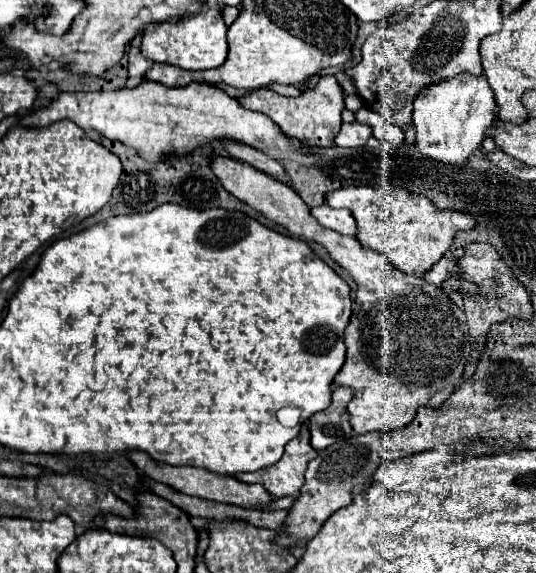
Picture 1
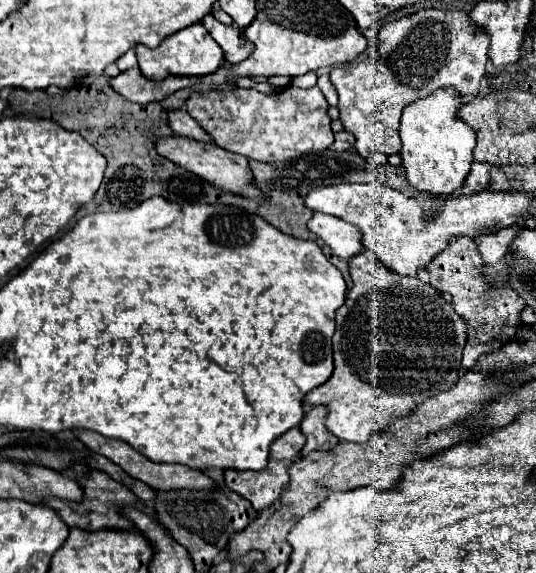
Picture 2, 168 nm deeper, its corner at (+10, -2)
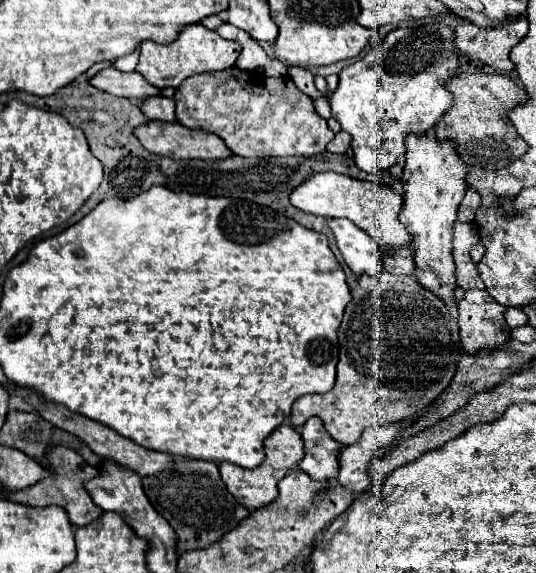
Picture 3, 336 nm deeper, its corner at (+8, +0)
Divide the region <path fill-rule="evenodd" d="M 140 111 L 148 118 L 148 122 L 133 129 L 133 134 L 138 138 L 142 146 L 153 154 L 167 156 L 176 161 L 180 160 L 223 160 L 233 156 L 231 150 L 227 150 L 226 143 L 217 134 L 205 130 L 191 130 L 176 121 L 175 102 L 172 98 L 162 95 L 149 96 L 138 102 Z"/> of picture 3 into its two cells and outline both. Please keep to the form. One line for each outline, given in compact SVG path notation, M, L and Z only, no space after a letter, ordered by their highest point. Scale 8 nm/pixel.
M162 95L149 96L138 102L138 105L148 120L176 122L175 102L172 98Z
M148 120L145 124L134 128L133 134L146 150L156 155L173 158L176 161L195 159L214 161L233 156L231 150L227 150L226 143L217 134L205 130L191 130L187 126L182 126L178 121Z

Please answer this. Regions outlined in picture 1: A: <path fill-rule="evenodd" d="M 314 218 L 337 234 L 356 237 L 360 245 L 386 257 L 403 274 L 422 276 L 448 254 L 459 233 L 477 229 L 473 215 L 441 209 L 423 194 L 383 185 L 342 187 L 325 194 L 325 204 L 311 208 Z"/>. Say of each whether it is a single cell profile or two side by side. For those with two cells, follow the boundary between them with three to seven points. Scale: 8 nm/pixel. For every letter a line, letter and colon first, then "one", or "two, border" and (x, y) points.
A: two, border (325, 204), (334, 208), (345, 207), (350, 212), (357, 225), (356, 236)

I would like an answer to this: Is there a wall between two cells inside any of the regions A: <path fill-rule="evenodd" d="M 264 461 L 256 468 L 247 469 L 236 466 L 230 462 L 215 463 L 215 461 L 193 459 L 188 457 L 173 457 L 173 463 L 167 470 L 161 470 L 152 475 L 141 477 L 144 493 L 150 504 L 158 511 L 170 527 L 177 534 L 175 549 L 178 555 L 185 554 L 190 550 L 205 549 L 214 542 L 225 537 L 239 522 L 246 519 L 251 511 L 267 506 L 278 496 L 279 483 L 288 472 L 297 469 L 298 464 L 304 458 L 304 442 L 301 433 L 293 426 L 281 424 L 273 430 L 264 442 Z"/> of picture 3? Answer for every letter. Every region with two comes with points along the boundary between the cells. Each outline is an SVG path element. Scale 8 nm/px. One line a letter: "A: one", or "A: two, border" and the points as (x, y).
A: two, border (218, 464), (218, 471), (225, 488), (250, 511)

